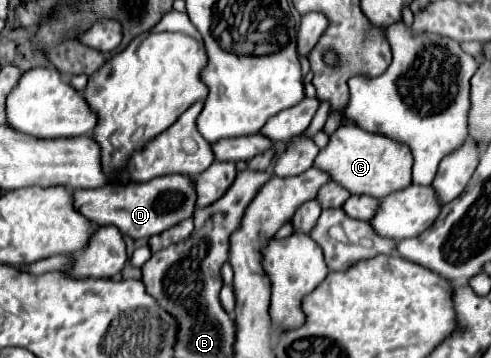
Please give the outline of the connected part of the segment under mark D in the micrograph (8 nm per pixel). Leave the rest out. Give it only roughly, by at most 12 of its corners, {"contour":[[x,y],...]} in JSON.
{"contour":[[181,174],[75,190],[93,224],[149,238],[195,210]]}

